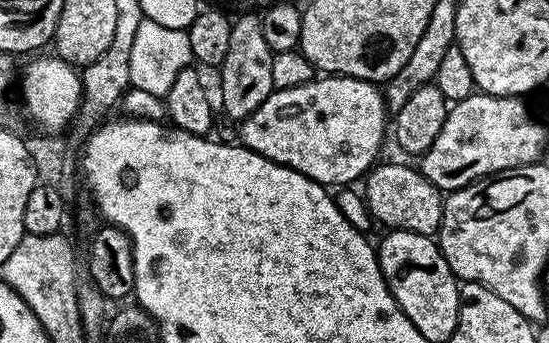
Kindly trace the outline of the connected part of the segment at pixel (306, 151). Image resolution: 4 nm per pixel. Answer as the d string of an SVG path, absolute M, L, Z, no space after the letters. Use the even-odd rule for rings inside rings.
M318 76L309 82L302 82L298 86L275 90L273 94L268 96L268 100L264 100L264 104L260 104L260 108L256 108L256 112L252 112L247 118L241 119L240 126L242 126L241 145L247 146L252 152L256 152L276 164L292 168L296 172L308 176L313 182L322 183L327 188L342 188L347 184L354 184L358 177L359 181L375 165L376 159L374 157L377 156L378 149L382 146L382 137L385 134L387 137L388 134L388 111L383 91L375 83L345 76Z

